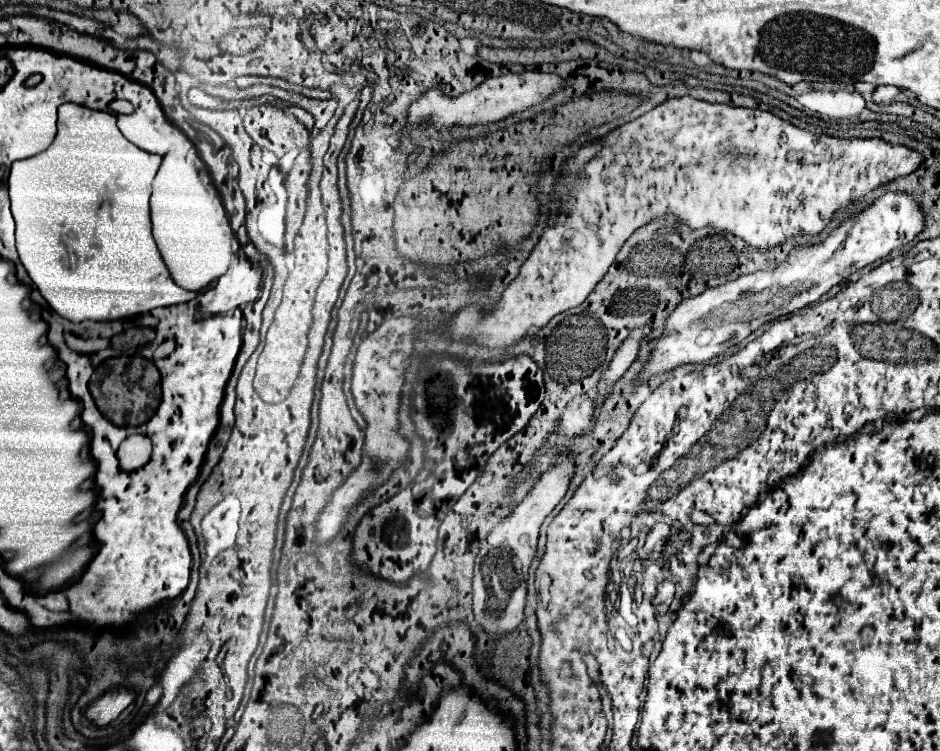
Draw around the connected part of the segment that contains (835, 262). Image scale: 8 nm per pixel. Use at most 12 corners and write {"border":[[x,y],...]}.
{"border":[[887,192],[817,246],[681,300],[639,382],[705,364],[909,244]]}

